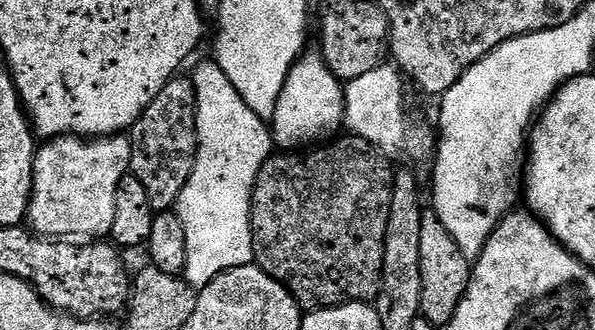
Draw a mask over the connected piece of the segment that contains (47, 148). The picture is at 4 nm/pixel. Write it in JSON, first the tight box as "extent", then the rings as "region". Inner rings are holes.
{"extent":[26,136,131,240],"region":[[[64,136],[44,141],[38,147],[31,202],[26,221],[34,233],[52,240],[103,240],[113,228],[115,197],[121,180],[131,168],[131,140],[112,136],[88,140]]]}

